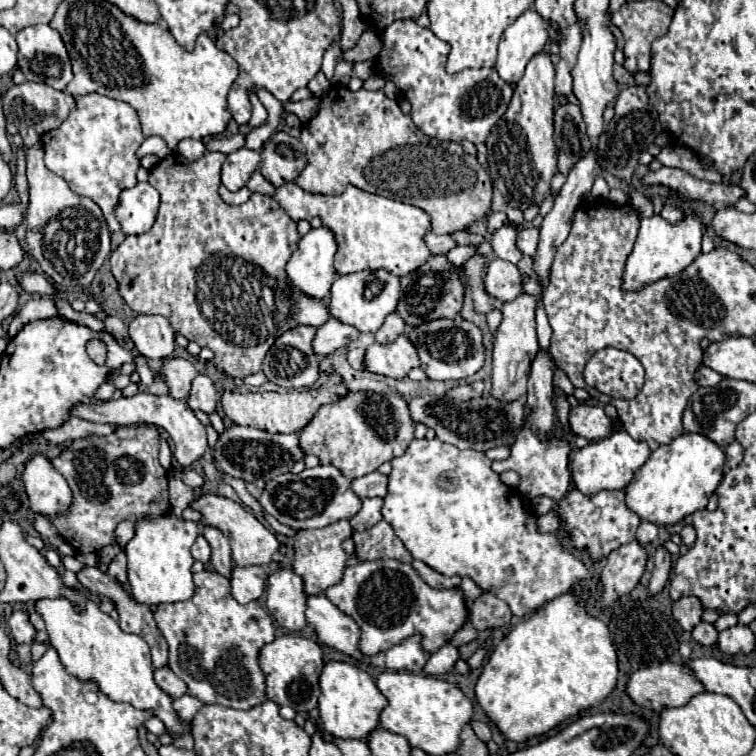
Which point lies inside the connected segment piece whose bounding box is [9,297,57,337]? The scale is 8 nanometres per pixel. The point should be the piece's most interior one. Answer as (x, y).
(41, 307)

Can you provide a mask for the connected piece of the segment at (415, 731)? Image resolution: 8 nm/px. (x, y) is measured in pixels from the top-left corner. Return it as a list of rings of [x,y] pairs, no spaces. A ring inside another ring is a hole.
[[[383,671],[377,677],[377,687],[389,701],[379,719],[379,725],[383,729],[403,735],[411,747],[419,747],[429,755],[447,755],[457,749],[459,733],[473,715],[471,701],[457,685],[435,679],[431,675],[415,675],[409,671]]]

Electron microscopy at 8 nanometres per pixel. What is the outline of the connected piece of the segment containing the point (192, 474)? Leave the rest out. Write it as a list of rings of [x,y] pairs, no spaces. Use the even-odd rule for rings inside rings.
[[[184,470],[182,475],[183,482],[197,491],[200,491],[204,485],[203,478],[193,470]]]

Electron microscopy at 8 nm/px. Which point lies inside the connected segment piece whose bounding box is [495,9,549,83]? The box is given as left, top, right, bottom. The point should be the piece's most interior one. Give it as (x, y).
(521, 40)

